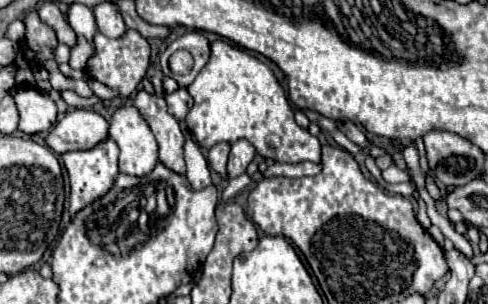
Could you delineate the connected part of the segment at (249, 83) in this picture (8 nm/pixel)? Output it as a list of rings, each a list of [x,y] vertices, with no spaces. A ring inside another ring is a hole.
[[[213,41],[209,63],[187,89],[193,97],[193,107],[185,123],[201,147],[209,149],[221,141],[235,143],[237,139],[247,139],[261,157],[279,163],[321,159],[319,139],[295,123],[293,109],[273,71],[243,49],[225,41]],[[271,137],[275,137],[275,143],[271,143]]]

